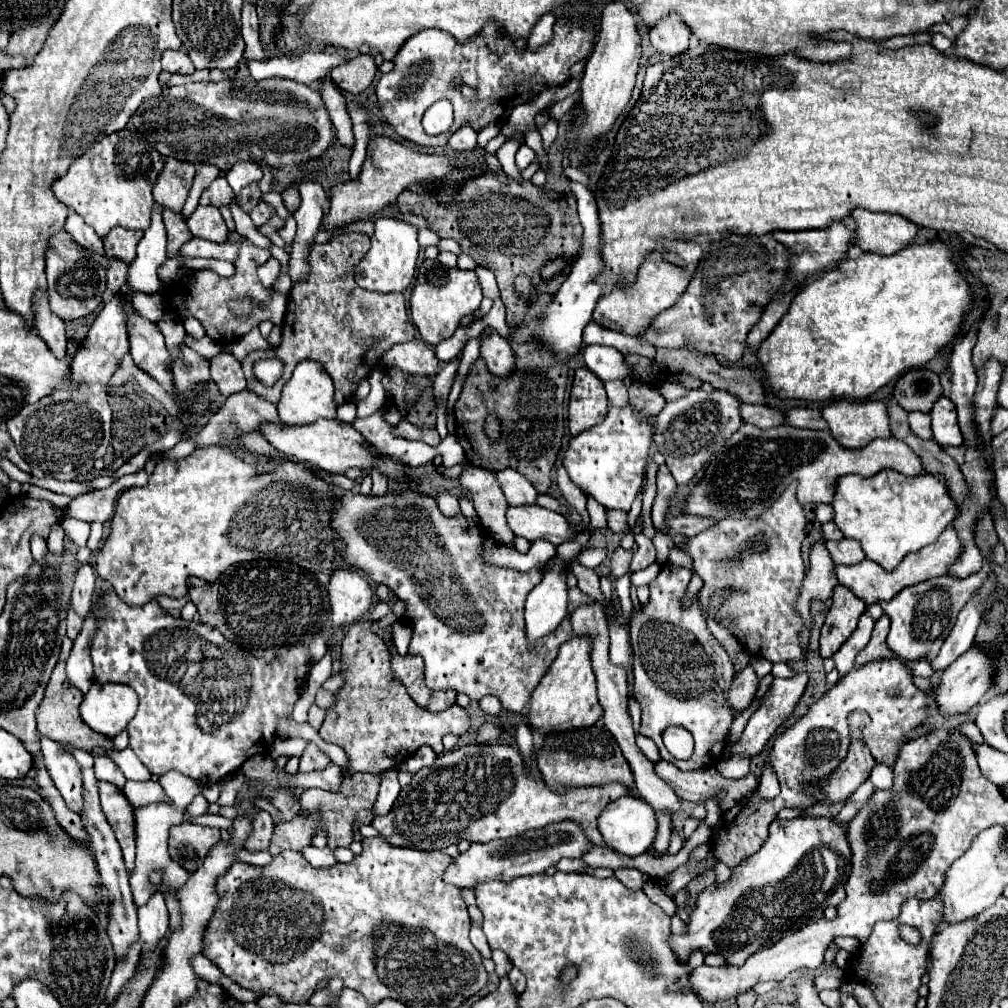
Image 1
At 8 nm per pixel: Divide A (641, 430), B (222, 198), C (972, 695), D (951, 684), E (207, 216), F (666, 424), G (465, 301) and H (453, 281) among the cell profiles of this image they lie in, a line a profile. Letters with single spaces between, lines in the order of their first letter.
A
B
C D
E
F
G H

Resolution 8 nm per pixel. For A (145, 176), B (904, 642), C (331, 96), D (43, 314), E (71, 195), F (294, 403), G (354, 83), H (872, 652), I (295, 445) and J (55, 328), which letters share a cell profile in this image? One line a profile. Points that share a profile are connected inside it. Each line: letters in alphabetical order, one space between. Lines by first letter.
A E
B
C
D J
F
G
H
I

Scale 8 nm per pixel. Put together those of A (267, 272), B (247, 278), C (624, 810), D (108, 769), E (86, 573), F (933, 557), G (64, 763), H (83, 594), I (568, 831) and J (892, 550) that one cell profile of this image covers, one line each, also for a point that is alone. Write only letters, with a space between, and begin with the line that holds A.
A
B
C
D
E H
F
G
I
J

